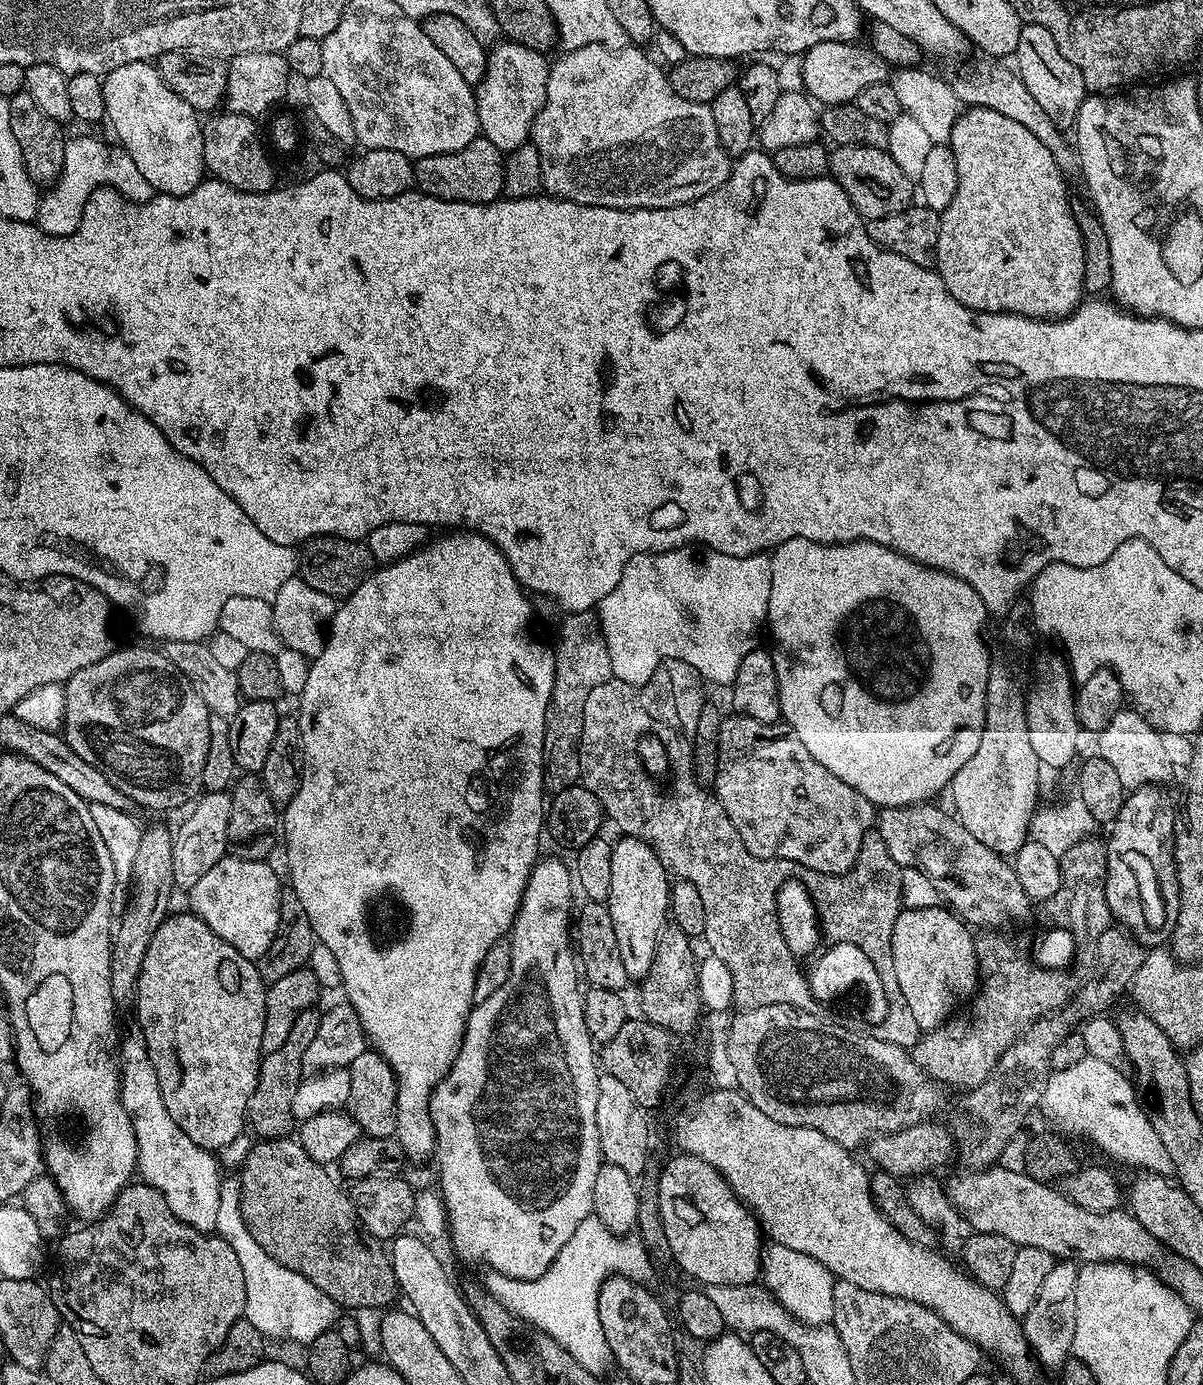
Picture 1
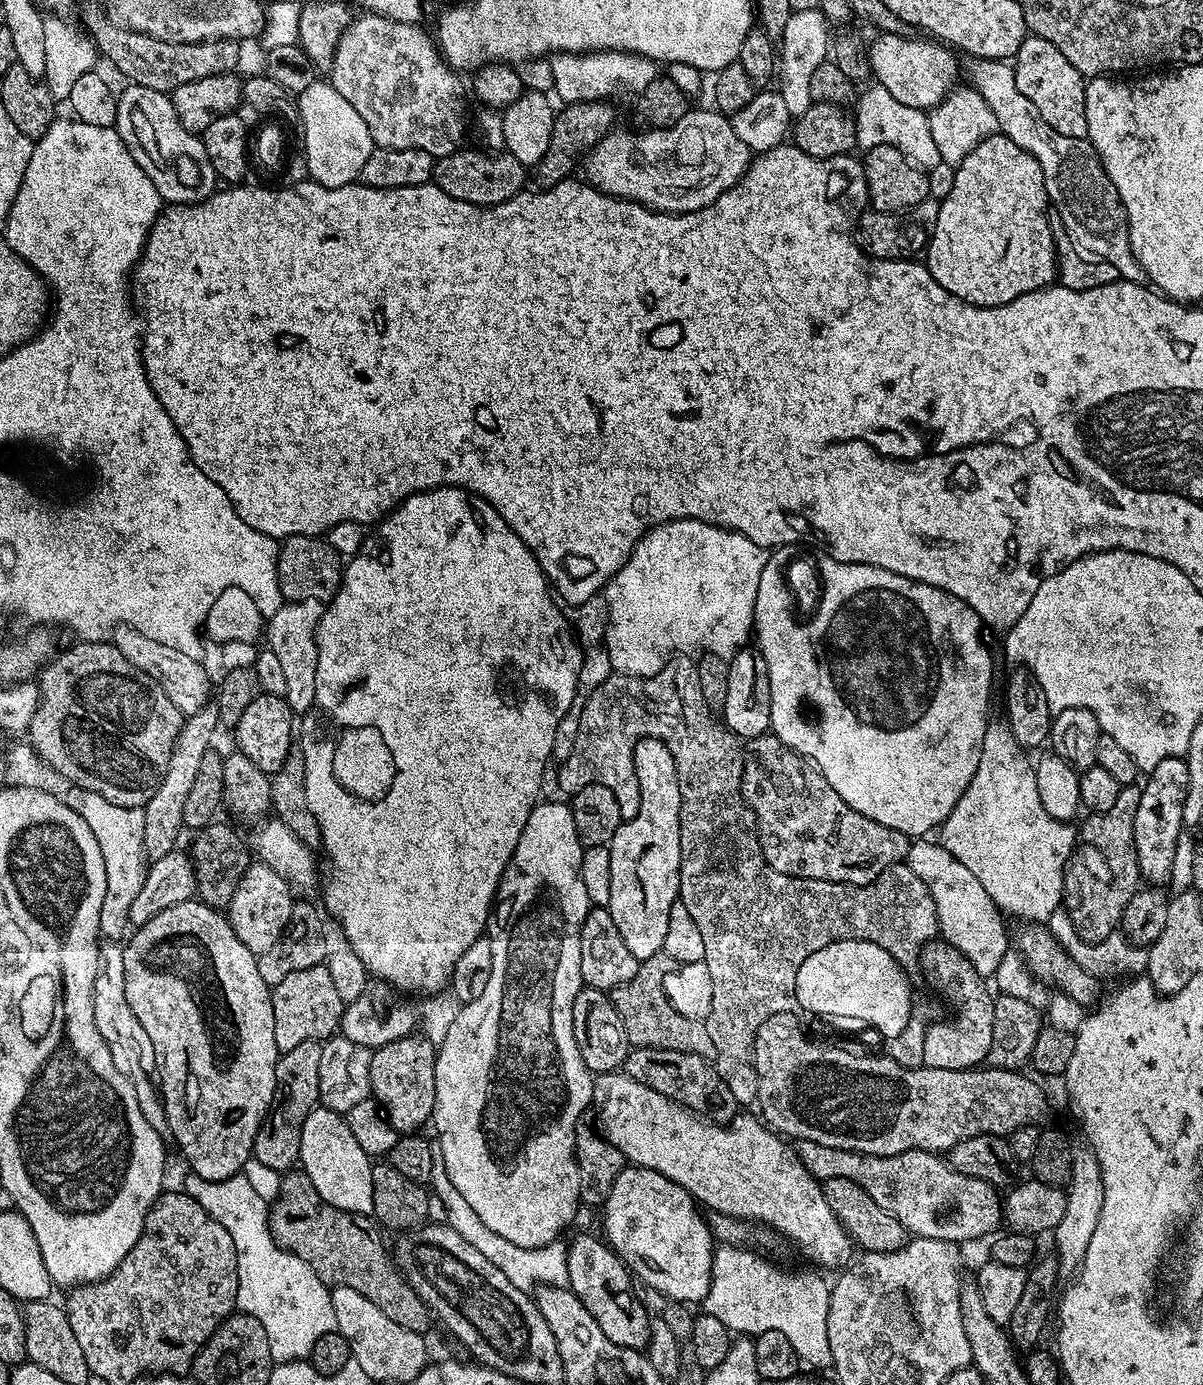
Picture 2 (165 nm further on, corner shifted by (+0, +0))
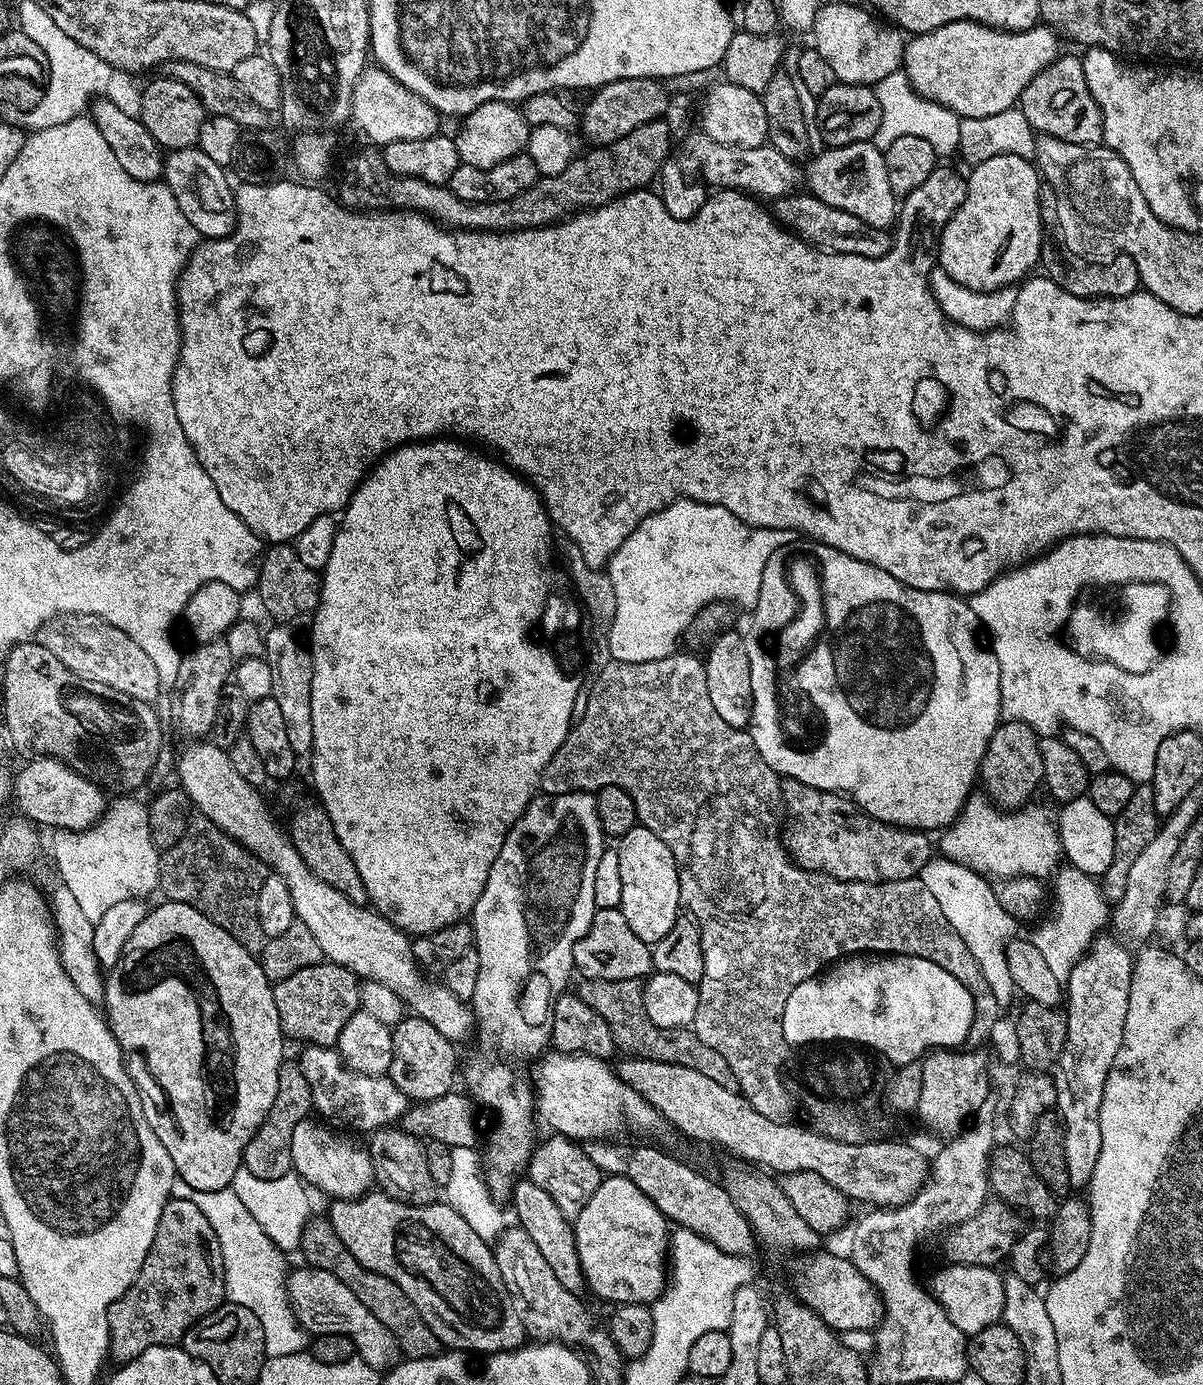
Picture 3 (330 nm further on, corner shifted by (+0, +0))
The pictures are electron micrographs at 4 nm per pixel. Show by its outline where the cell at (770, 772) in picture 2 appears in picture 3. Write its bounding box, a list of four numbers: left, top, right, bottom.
[782,779,934,884]

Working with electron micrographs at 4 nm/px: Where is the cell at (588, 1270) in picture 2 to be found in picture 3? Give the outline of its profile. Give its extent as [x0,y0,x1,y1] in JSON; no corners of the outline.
[510,1178,585,1294]

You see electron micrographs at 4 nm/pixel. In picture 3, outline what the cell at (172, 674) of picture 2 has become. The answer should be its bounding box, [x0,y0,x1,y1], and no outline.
[38,614,162,701]

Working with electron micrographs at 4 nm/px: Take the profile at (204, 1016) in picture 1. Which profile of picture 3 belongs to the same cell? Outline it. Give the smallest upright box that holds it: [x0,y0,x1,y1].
[103,900,286,1191]

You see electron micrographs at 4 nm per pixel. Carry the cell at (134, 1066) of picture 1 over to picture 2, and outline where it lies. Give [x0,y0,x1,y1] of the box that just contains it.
[94,942,168,1133]

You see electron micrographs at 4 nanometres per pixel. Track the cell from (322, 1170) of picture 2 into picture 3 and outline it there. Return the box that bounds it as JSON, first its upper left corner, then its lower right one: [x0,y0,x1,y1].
[291,1118,376,1200]

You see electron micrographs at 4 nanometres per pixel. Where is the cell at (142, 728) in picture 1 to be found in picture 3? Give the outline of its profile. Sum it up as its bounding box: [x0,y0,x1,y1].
[3,642,160,794]

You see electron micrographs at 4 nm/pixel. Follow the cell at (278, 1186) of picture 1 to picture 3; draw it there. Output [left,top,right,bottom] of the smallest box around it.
[299,1219,442,1360]

